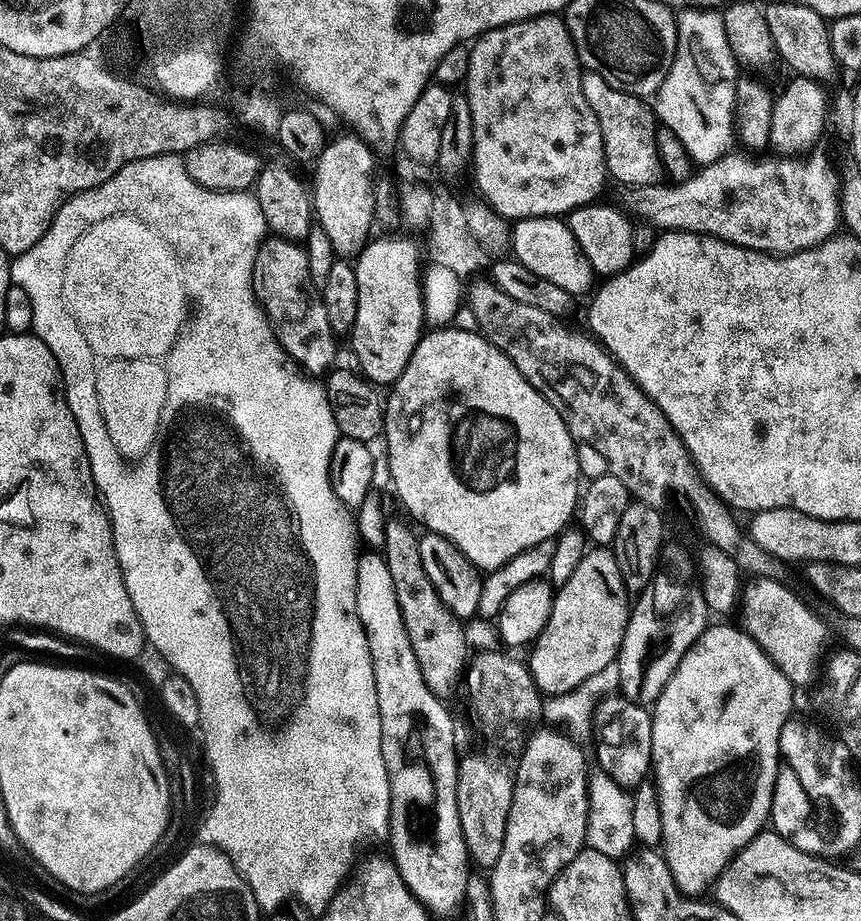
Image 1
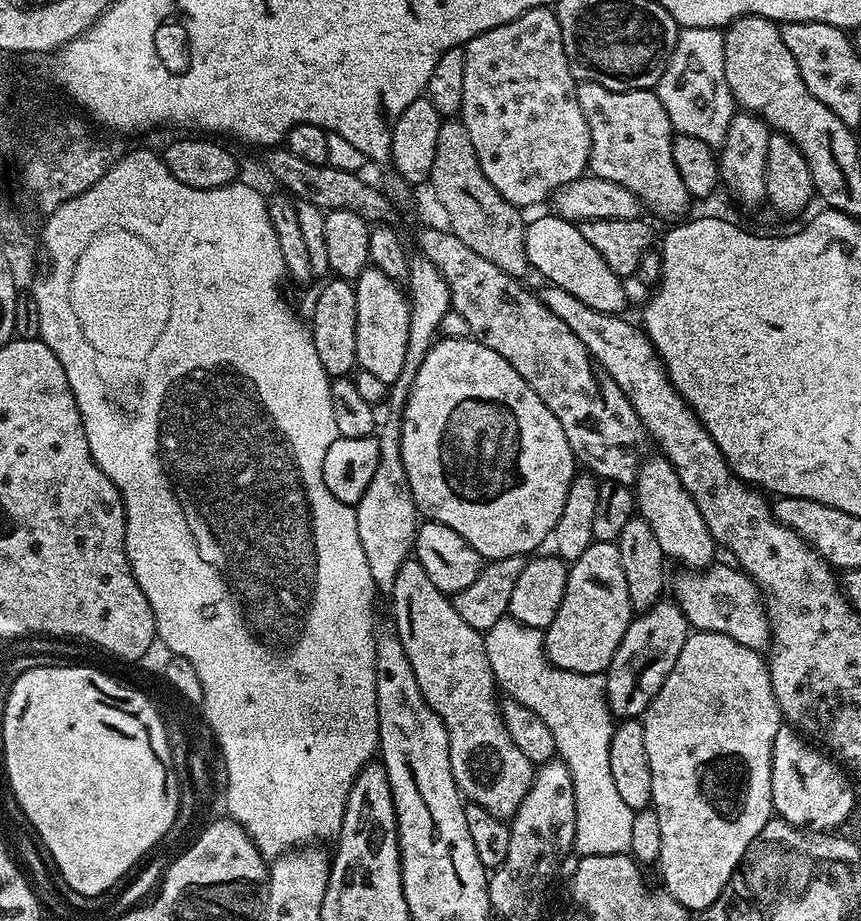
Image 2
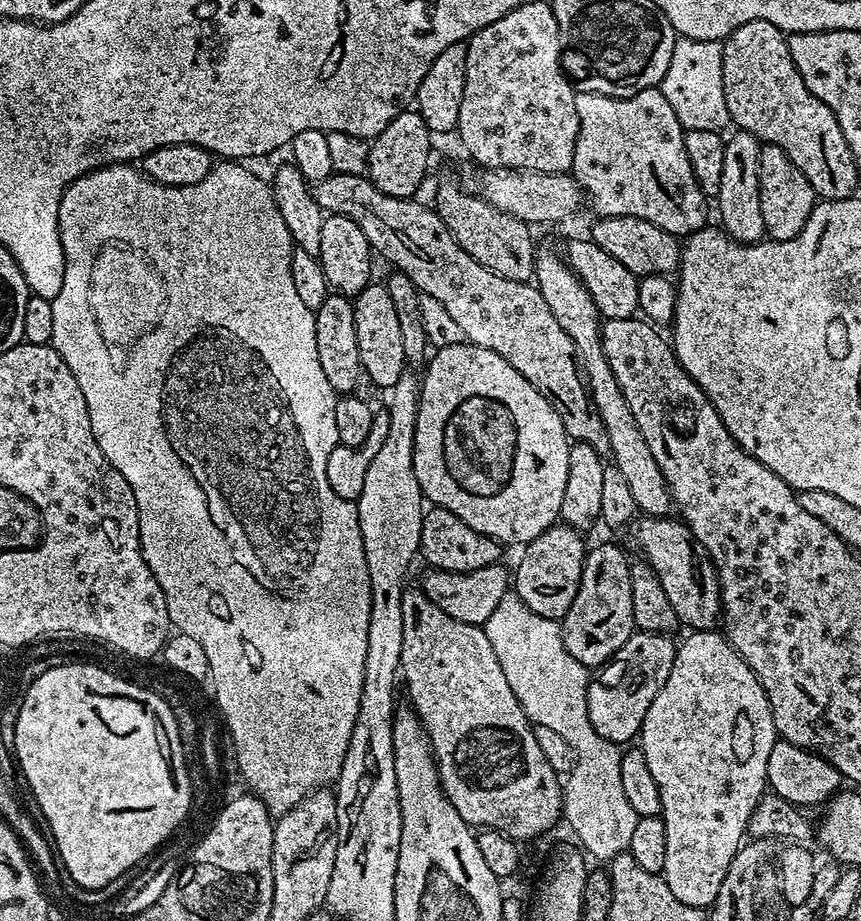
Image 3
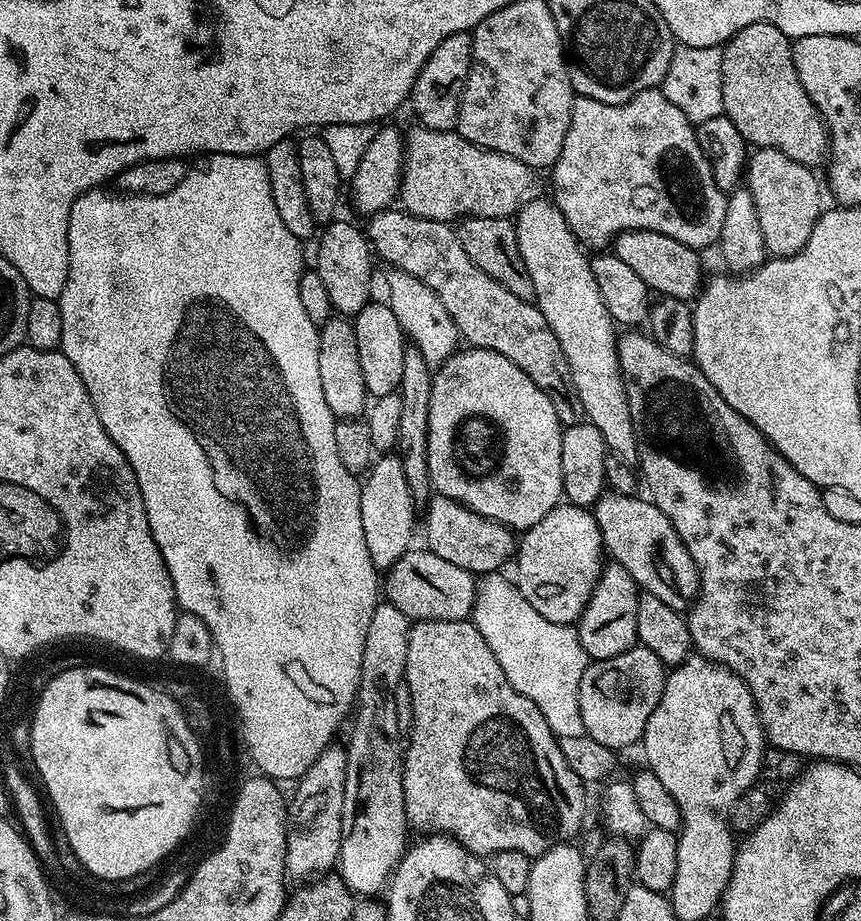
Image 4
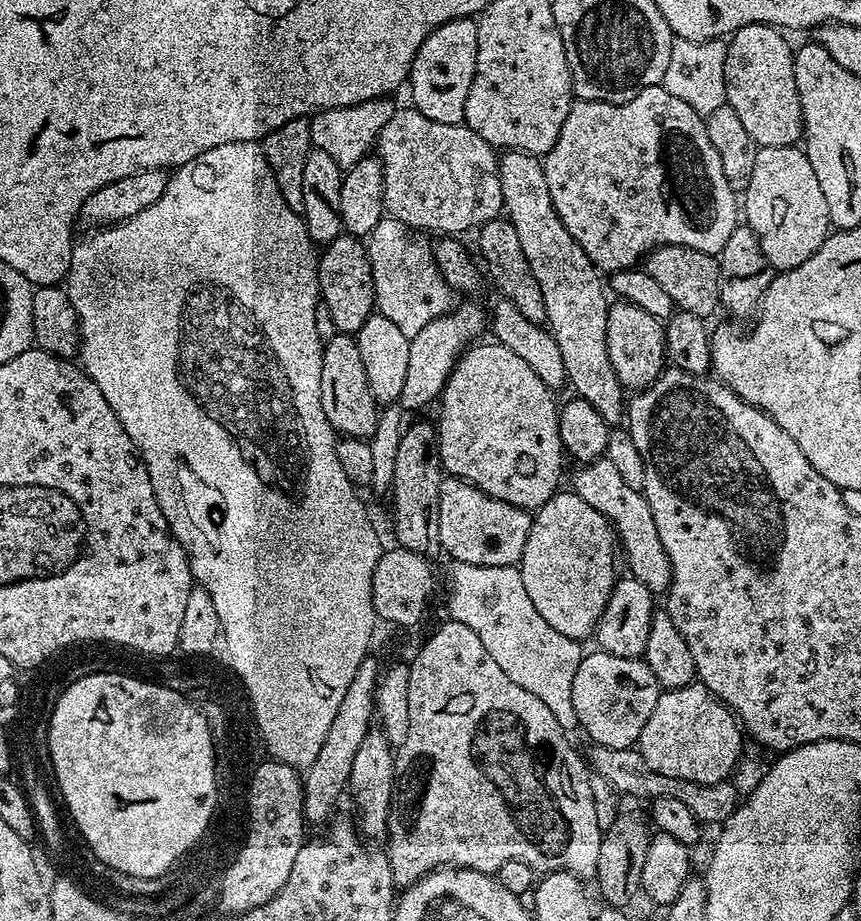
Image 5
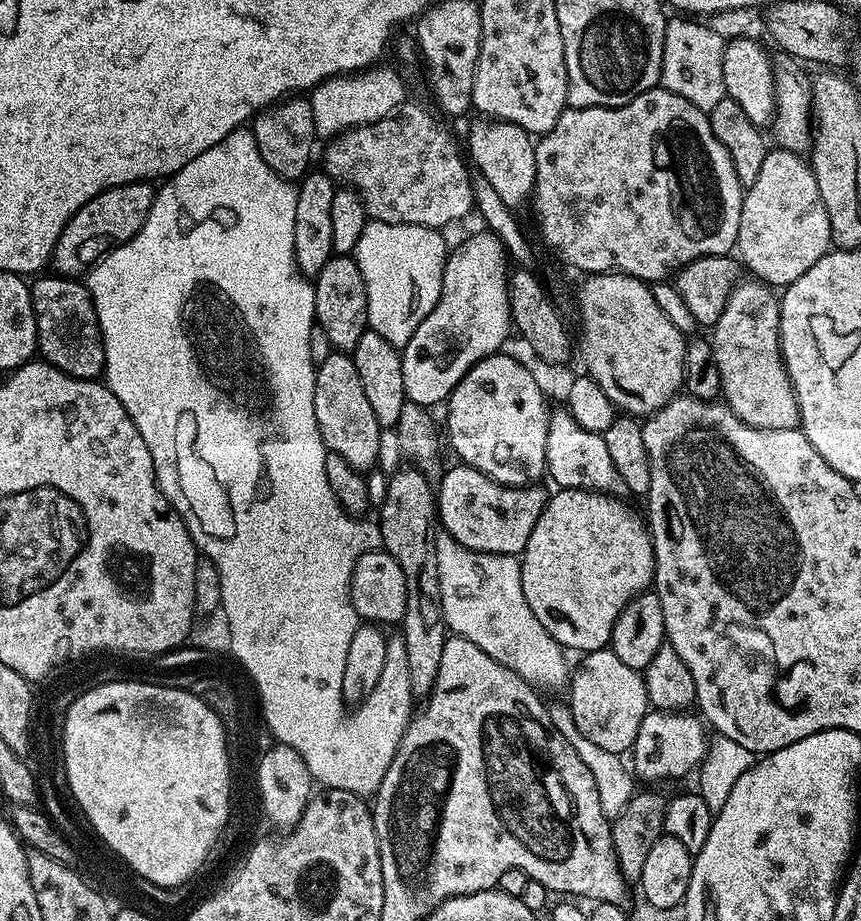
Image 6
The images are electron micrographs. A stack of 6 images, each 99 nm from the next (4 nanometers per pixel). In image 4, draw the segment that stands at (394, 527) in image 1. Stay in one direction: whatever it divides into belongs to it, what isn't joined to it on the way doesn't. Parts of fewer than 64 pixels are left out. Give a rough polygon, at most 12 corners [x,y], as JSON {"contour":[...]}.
{"contour":[[471,619],[408,629],[409,829],[575,841],[584,781]]}

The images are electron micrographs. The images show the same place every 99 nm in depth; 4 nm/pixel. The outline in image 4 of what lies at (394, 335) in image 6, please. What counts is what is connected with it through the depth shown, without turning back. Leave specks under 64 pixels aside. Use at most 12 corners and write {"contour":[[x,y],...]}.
{"contour":[[389,273],[386,303],[428,364],[462,344],[426,282]]}

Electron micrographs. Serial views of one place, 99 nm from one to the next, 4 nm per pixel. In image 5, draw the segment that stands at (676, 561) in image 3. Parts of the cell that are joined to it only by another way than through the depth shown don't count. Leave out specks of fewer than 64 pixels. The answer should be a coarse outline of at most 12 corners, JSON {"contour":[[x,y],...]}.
{"contour":[[607,458],[577,468],[571,491],[612,523],[627,571],[654,594],[670,558],[643,491]]}

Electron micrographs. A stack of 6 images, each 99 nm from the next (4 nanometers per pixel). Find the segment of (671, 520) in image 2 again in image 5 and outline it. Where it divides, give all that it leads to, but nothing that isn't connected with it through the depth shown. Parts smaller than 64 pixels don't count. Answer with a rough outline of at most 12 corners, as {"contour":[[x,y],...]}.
{"contour":[[498,156],[567,383],[610,426],[626,389],[601,273],[558,218],[544,165]]}

